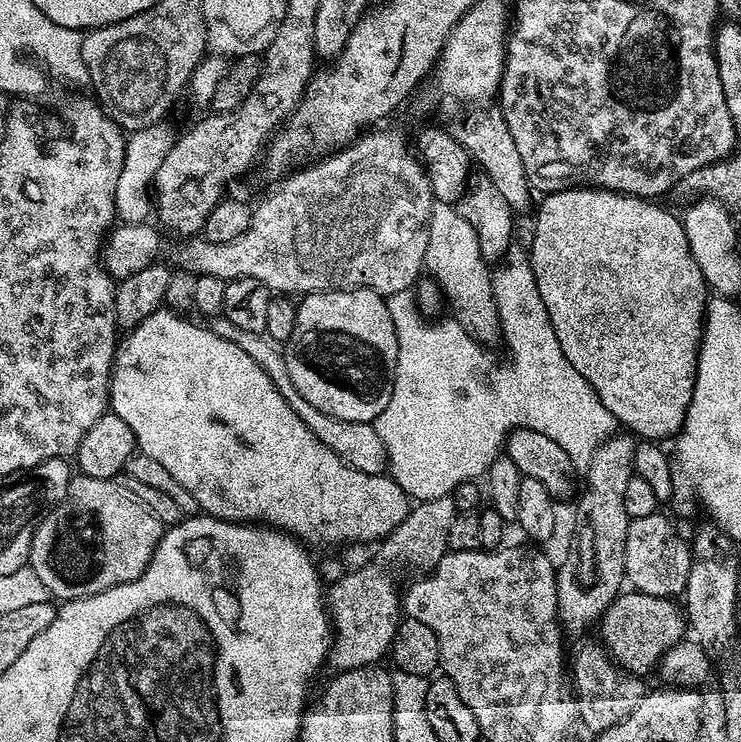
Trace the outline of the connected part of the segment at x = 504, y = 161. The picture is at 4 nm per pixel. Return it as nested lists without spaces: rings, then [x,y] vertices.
[[[492,106],[489,112],[484,112],[477,120],[470,121],[465,128],[455,129],[454,135],[472,156],[475,167],[479,171],[481,168],[484,171],[481,173],[498,189],[498,194],[502,194],[502,198],[506,198],[513,213],[520,214],[528,207],[530,207],[529,209],[533,207],[534,189],[528,183],[526,170],[522,166],[522,158],[518,155],[518,146],[514,146],[510,126],[506,126],[506,118],[499,107]]]

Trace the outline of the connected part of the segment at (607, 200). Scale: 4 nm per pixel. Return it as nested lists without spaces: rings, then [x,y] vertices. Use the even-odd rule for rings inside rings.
[[[585,186],[582,188],[567,188],[561,192],[550,192],[543,197],[544,200],[535,209],[536,225],[532,228],[532,252],[530,248],[530,259],[532,269],[534,270],[534,282],[538,282],[538,294],[542,294],[542,302],[546,302],[546,314],[550,314],[550,322],[554,326],[554,334],[558,334],[558,346],[562,346],[562,354],[566,354],[566,358],[570,362],[570,366],[574,366],[574,370],[578,370],[578,374],[582,374],[582,378],[586,378],[586,382],[590,382],[592,389],[598,394],[598,398],[602,402],[602,406],[606,406],[606,410],[610,410],[610,414],[614,414],[617,425],[624,424],[629,433],[635,434],[637,437],[653,442],[664,442],[664,439],[675,437],[677,433],[684,427],[684,419],[688,413],[688,407],[692,404],[692,390],[696,381],[696,363],[698,362],[698,354],[700,353],[700,339],[704,333],[704,311],[708,309],[708,301],[710,299],[710,289],[708,284],[702,278],[702,270],[698,270],[698,262],[694,262],[694,254],[690,254],[690,246],[686,242],[684,234],[683,221],[679,215],[676,216],[672,212],[667,212],[664,208],[659,208],[659,203],[653,202],[651,199],[642,196],[627,196],[624,192],[608,192],[605,188],[594,188]]]

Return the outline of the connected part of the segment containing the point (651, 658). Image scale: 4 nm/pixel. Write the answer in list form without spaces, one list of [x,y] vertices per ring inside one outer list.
[[[624,590],[600,617],[599,628],[599,643],[603,644],[609,656],[621,668],[644,678],[647,677],[647,672],[657,671],[666,650],[670,650],[679,640],[685,639],[686,616],[675,599]]]

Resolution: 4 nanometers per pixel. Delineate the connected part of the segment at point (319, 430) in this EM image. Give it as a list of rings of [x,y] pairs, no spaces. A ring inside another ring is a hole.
[[[223,318],[213,319],[210,327],[222,338],[226,338],[237,344],[242,350],[246,350],[246,354],[250,354],[250,358],[254,358],[254,362],[258,362],[258,366],[262,366],[262,370],[266,370],[266,374],[272,379],[282,398],[292,407],[294,414],[312,431],[314,438],[318,438],[318,442],[322,442],[322,446],[328,446],[338,458],[342,458],[342,462],[346,462],[354,470],[362,470],[366,474],[375,476],[381,475],[385,471],[384,447],[378,438],[375,427],[362,422],[339,420],[330,414],[322,414],[322,410],[310,406],[310,402],[306,402],[306,398],[302,398],[302,394],[298,394],[298,390],[294,390],[294,382],[290,382],[290,374],[286,370],[283,351],[267,335],[259,336],[243,332],[238,330],[238,326],[234,326],[229,320]]]

